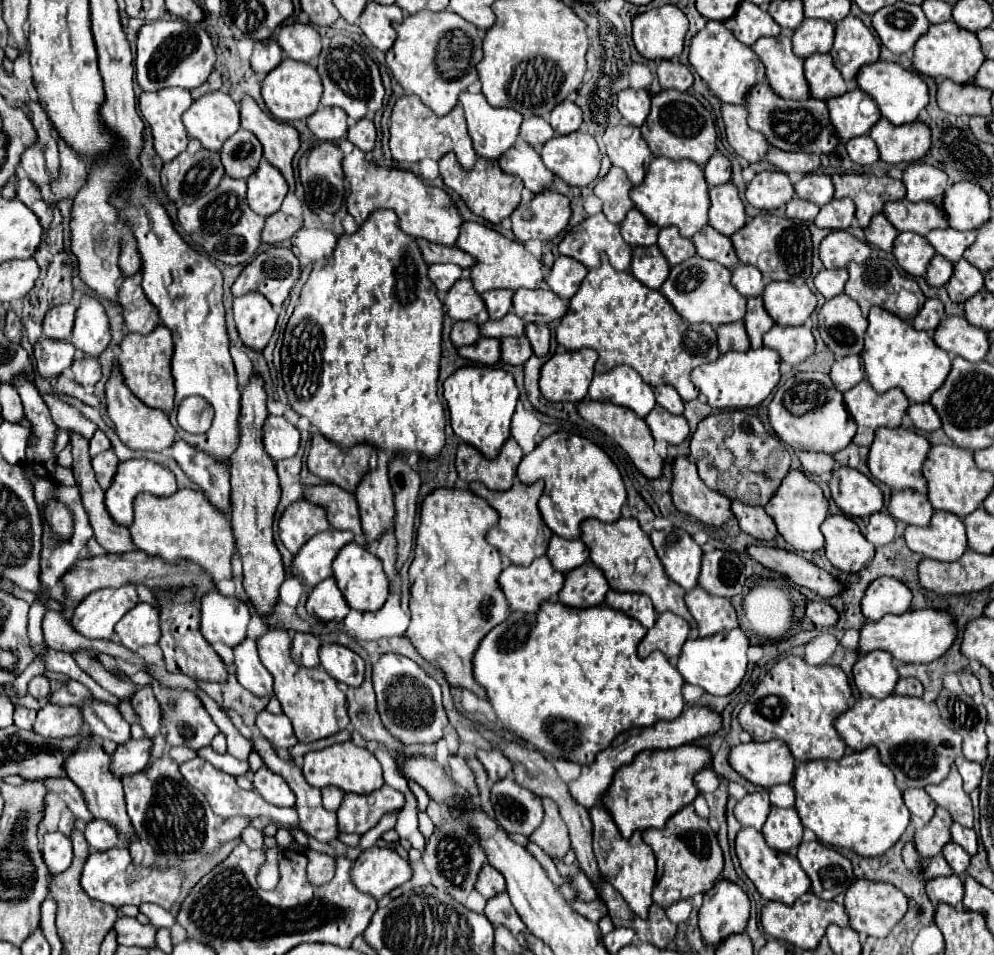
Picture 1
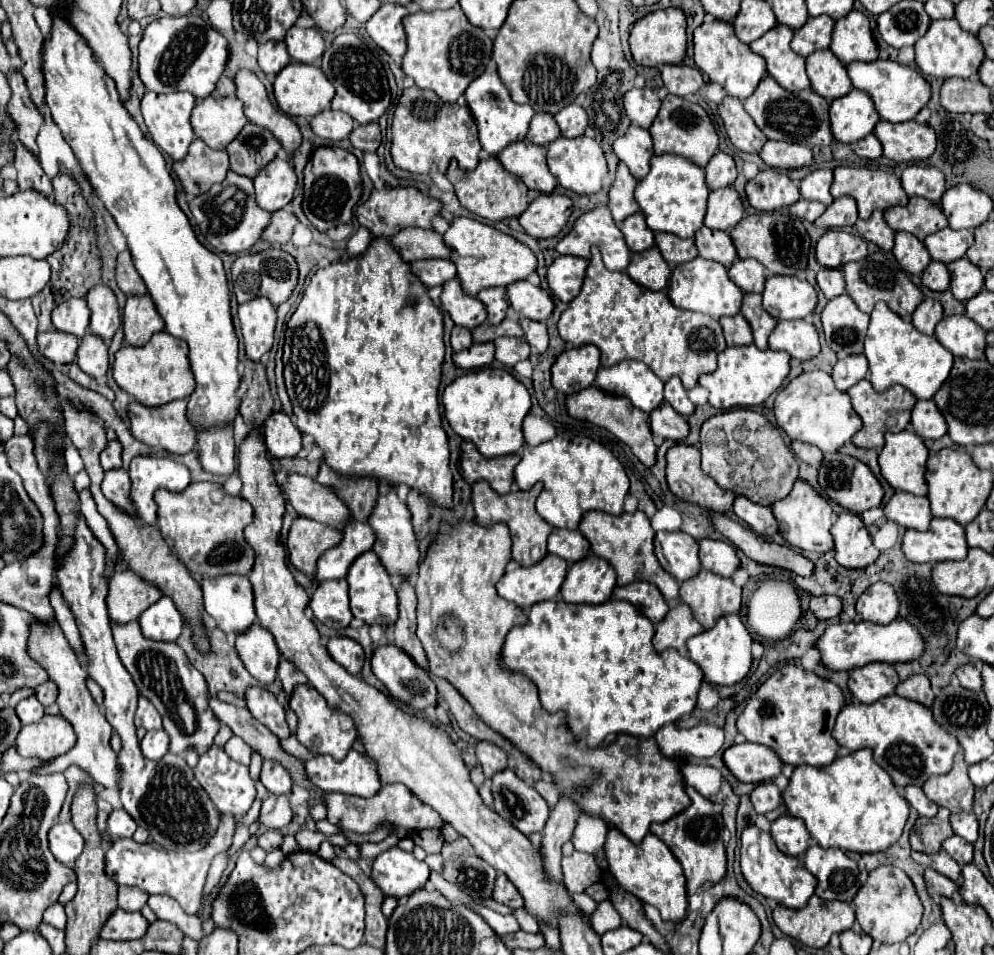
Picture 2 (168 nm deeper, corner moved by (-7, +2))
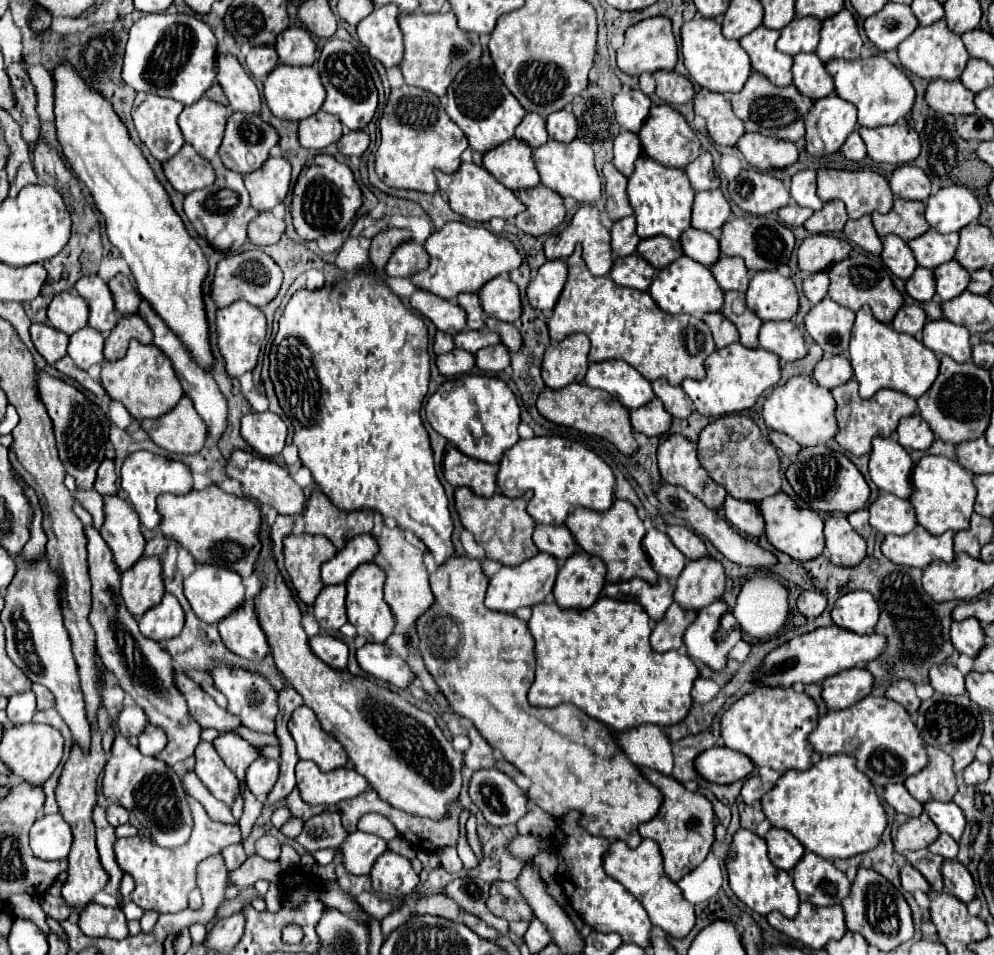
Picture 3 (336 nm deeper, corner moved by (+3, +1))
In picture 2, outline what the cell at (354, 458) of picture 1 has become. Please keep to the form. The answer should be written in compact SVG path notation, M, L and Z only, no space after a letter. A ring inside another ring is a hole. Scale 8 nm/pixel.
M321 464L319 468L319 476L317 482L331 488L337 498L341 498L349 512L351 512L351 520L355 522L363 522L367 524L373 506L377 502L377 482L369 480L369 478L357 478L357 480L343 480L339 478L339 474L331 472L331 468L327 464Z

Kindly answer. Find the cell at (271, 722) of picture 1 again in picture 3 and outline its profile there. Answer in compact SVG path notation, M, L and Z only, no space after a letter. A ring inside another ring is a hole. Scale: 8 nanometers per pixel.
M215 667L213 669L215 687L227 697L229 711L241 719L241 723L259 733L275 733L275 717L277 717L277 693L271 685L259 677L257 673L237 669L237 667Z

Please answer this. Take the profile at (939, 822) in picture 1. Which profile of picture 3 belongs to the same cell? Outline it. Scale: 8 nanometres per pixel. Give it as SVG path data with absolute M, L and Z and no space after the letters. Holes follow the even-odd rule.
M923 811L919 817L909 817L903 825L899 825L895 833L895 851L917 851L929 847L937 839L939 831L931 817Z

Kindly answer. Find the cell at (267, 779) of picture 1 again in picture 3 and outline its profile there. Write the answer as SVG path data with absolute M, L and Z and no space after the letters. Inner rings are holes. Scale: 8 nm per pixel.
M259 757L247 767L245 781L257 797L265 797L277 783L277 777L279 777L279 761Z

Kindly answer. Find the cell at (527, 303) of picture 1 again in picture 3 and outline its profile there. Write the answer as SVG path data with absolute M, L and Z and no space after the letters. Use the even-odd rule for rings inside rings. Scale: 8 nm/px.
M495 277L485 283L479 297L483 303L483 311L501 321L515 323L523 313L519 287L507 277Z

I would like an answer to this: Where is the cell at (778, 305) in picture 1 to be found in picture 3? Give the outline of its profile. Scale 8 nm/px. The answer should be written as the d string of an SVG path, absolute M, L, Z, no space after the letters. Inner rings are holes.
M759 271L751 275L747 289L747 307L761 321L787 321L799 311L799 295L793 279L777 271Z

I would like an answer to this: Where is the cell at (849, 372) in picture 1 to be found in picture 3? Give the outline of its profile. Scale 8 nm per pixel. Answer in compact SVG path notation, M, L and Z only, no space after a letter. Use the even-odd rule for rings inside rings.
M847 355L825 357L815 365L813 377L821 387L833 389L833 387L847 383L853 377L853 367L851 367L851 361Z

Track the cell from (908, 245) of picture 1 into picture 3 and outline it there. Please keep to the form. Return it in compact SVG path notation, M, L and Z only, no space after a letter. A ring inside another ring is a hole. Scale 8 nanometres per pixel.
M887 235L883 237L883 253L881 253L885 265L901 279L909 279L917 267L915 255L909 249L909 245L897 237L897 235Z

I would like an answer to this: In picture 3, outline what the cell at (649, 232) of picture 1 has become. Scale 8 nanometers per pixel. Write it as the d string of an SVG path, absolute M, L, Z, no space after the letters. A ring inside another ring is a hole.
M635 217L615 221L611 227L611 249L617 257L625 257L637 251L641 237L635 233Z

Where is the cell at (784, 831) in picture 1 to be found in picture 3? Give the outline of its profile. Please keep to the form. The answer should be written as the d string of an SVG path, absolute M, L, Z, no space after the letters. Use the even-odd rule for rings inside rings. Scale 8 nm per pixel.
M771 827L765 835L765 843L769 849L771 863L785 871L791 871L795 867L797 859L801 859L801 855L805 853L801 843L797 843L797 839L785 829Z

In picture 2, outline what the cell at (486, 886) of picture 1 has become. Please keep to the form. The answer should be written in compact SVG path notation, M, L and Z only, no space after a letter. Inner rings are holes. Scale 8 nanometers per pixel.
M499 872L497 882L495 882L495 892L493 892L493 900L499 904L505 904L509 908L523 908L523 896L519 894L519 890L513 886L513 882Z

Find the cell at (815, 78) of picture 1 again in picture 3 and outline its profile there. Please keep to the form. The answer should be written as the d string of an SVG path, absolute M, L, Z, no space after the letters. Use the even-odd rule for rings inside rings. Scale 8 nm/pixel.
M799 53L793 57L793 85L811 99L821 99L835 91L825 63L815 53Z

